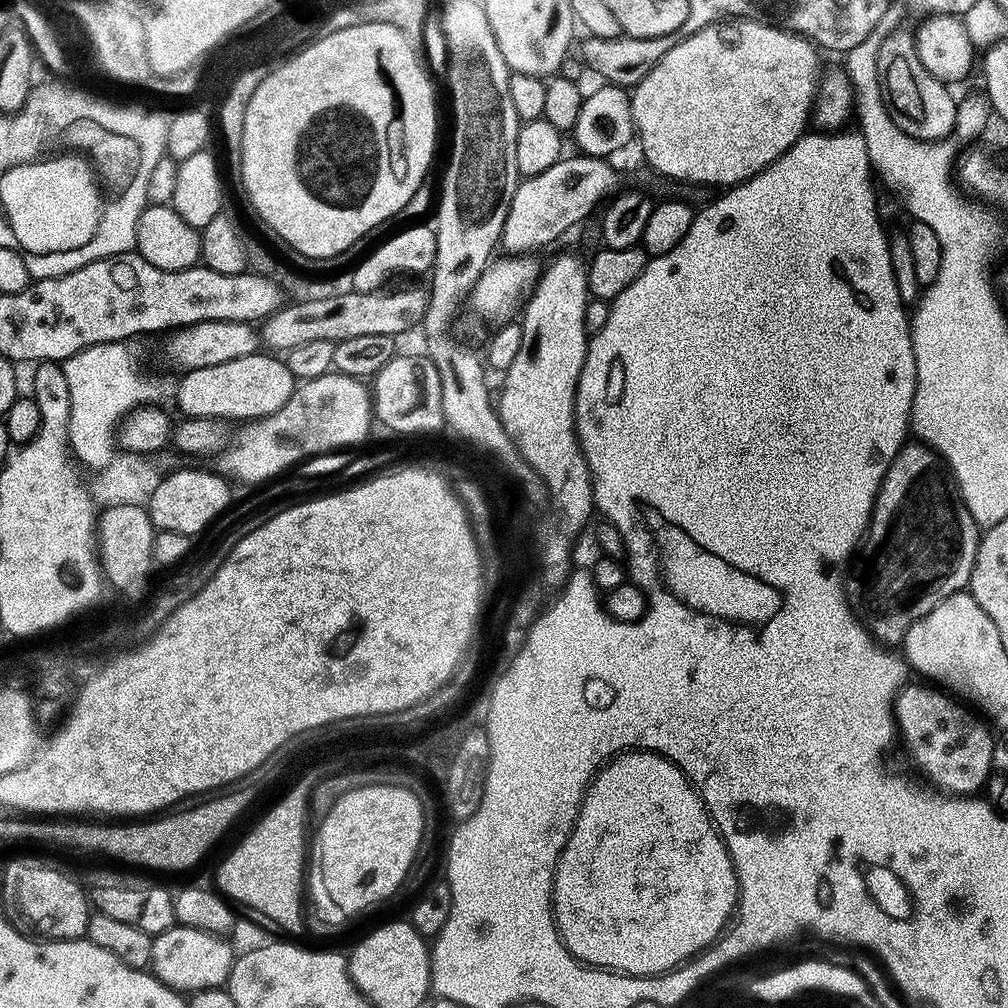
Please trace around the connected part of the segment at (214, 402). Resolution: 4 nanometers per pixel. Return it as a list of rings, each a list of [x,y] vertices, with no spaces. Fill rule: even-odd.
[[[257,354],[246,358],[234,358],[209,368],[193,368],[185,371],[180,384],[175,385],[174,401],[188,418],[211,416],[225,422],[240,420],[251,422],[261,416],[274,414],[292,397],[294,377],[283,359]]]

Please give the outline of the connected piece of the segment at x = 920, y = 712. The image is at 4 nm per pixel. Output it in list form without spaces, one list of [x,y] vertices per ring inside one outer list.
[[[924,682],[919,683],[909,683],[896,693],[894,715],[899,739],[901,741],[904,739],[904,744],[908,747],[913,762],[936,783],[935,787],[939,791],[958,796],[979,793],[976,791],[979,788],[981,791],[987,785],[988,773],[992,771],[994,736],[993,733],[988,733],[989,725],[971,707],[965,706],[959,699],[949,695],[947,691],[936,686],[929,686]]]

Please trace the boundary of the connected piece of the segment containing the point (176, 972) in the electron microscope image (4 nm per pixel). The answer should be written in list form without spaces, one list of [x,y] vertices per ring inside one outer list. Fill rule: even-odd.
[[[173,926],[152,942],[151,975],[155,976],[175,992],[191,994],[207,988],[218,988],[227,985],[231,974],[234,953],[220,934]]]

